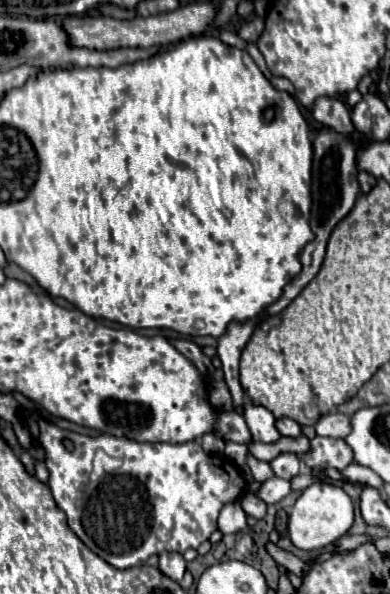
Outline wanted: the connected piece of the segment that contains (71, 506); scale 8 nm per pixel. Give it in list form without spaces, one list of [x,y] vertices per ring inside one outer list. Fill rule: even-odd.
[[[26,412],[26,420],[28,420],[30,432],[36,436],[36,440],[46,450],[46,468],[50,472],[48,486],[52,490],[52,496],[54,496],[58,508],[66,514],[70,530],[94,554],[98,554],[102,560],[106,560],[110,566],[114,566],[118,570],[126,570],[126,568],[144,564],[148,556],[160,554],[164,550],[178,552],[178,554],[184,554],[188,548],[196,550],[216,530],[216,520],[218,520],[220,508],[228,502],[242,498],[246,492],[246,482],[244,482],[238,466],[228,456],[206,454],[196,440],[182,442],[182,444],[162,444],[162,442],[150,444],[150,442],[134,442],[128,438],[114,438],[114,436],[106,436],[106,434],[102,434],[98,438],[90,438],[84,434],[62,430],[32,412]],[[64,440],[70,440],[74,444],[72,452],[66,450]],[[98,450],[104,450],[108,456],[114,456],[122,462],[116,476],[112,476],[108,482],[104,482],[104,486],[94,484],[90,480],[92,460]]]

